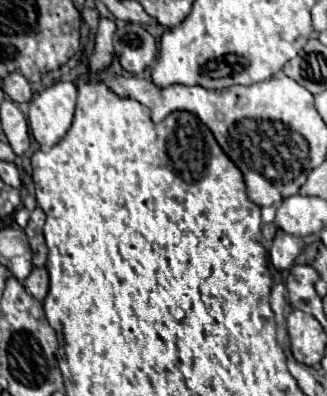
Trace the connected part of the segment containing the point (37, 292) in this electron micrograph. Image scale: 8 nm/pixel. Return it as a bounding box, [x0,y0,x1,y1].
[22,269,48,301]

